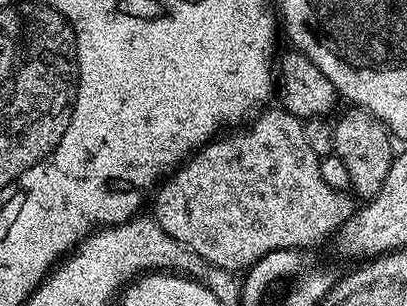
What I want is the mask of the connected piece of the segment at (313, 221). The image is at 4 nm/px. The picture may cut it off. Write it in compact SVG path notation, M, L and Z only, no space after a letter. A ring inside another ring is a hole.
M273 107L262 111L248 126L226 131L210 140L209 143L201 145L188 160L178 164L168 176L156 185L151 196L151 204L153 200L151 215L157 224L163 226L163 230L167 230L167 234L171 234L171 238L175 238L175 242L183 242L183 246L187 246L192 252L199 254L199 258L203 258L206 265L213 267L214 264L215 267L222 268L225 272L239 271L238 273L240 273L242 270L248 270L257 260L262 260L268 252L312 249L312 244L317 244L320 240L327 239L328 236L329 239L336 237L339 229L352 218L355 211L355 200L349 192L336 192L331 190L331 186L327 186L327 182L323 182L323 174L319 174L321 157L311 150L311 145L304 134L304 123L280 107Z

